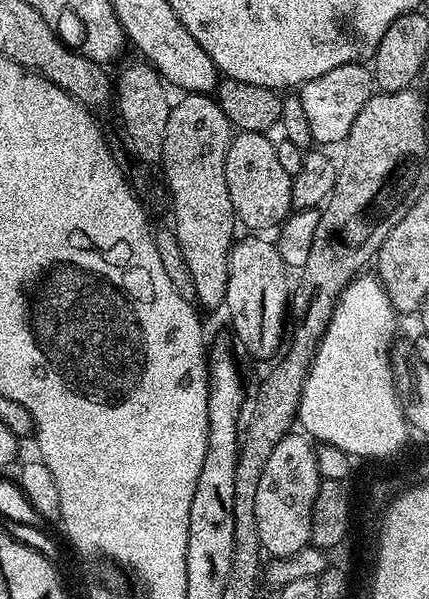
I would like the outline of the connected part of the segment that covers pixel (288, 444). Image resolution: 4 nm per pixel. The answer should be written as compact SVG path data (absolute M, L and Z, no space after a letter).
M293 430L274 446L254 498L254 518L258 522L260 547L272 558L287 558L298 550L309 547L312 539L312 511L321 482L318 458L313 441L307 435Z

